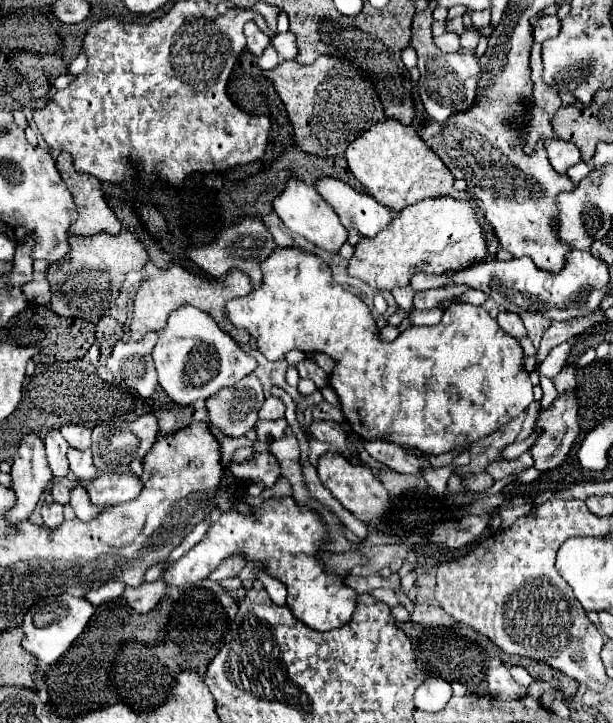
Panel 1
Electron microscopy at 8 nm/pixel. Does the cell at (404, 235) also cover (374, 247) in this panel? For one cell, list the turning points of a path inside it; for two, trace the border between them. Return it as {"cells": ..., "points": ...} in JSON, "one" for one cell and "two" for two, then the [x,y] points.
{"cells":"one","points":[[389,245]]}

